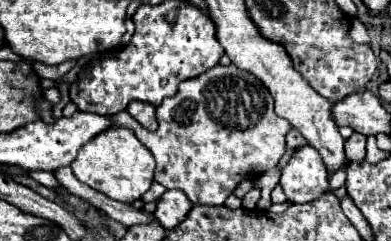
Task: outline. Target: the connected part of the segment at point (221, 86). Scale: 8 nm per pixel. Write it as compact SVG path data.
M218 64L196 78L184 80L178 86L176 96L164 98L164 102L156 108L156 118L160 126L156 132L150 132L142 128L126 110L108 116L108 120L112 120L116 126L128 126L130 130L134 130L140 142L152 152L156 160L156 172L154 172L156 182L160 182L168 190L170 188L182 190L192 200L192 204L208 204L208 206L224 204L224 200L234 192L234 188L242 180L258 178L266 170L274 168L278 160L286 154L284 136L292 128L290 122L286 122L274 112L274 100L266 90L266 86L256 76L240 70L234 64L230 66Z

